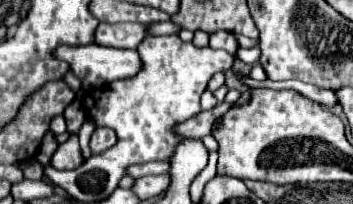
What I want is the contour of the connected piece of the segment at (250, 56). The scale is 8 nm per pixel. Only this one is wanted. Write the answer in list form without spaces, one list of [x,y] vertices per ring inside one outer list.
[[[240,48],[238,50],[238,58],[242,62],[248,62],[248,64],[254,64],[260,60],[260,48]]]

